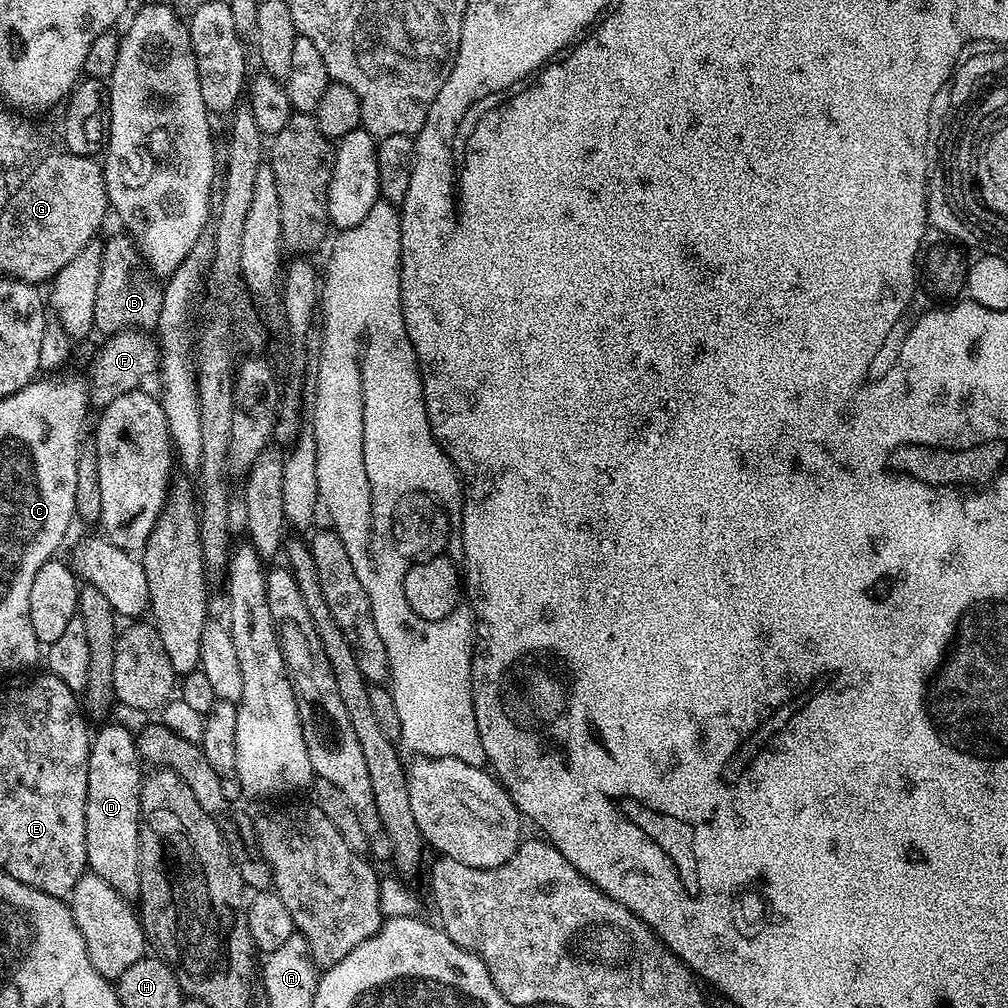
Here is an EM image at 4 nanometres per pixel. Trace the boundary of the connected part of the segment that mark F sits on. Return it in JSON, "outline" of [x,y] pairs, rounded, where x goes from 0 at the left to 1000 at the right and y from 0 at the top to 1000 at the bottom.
{"outline":[[[126,325],[123,329],[108,332],[104,337],[107,338],[96,347],[91,362],[85,368],[87,400],[95,407],[102,407],[106,401],[113,399],[113,395],[121,395],[121,391],[136,388],[146,373],[156,372],[159,363],[158,340],[146,328]]]}

